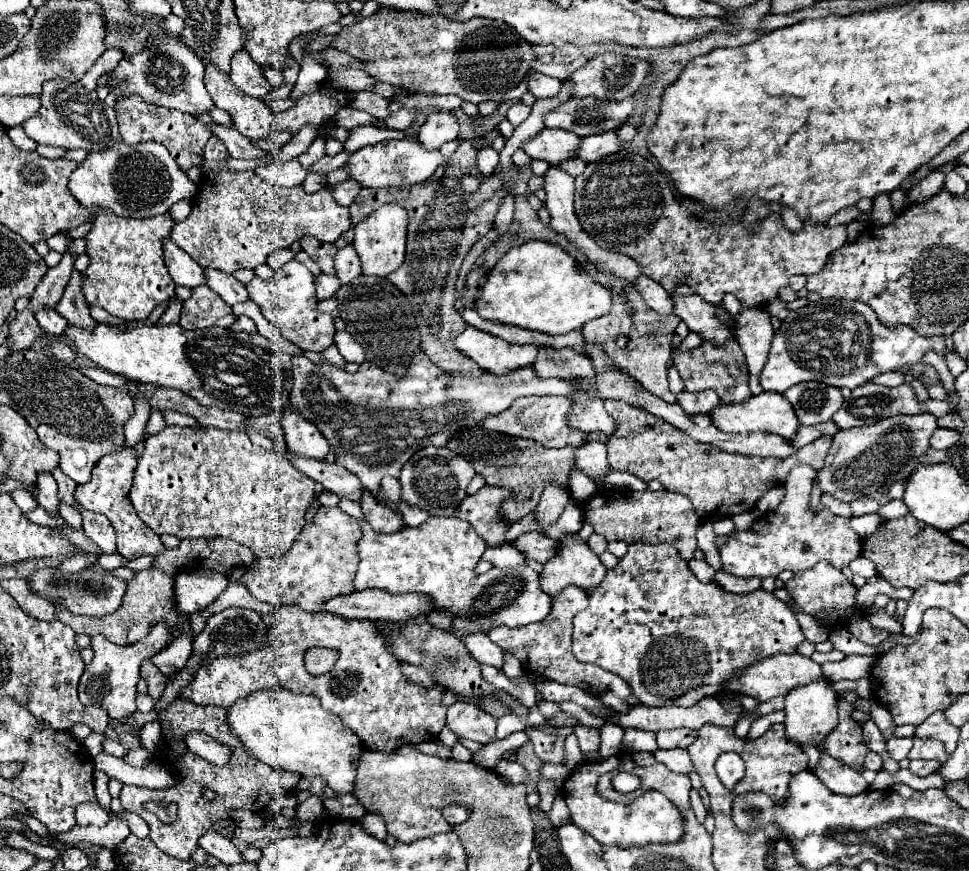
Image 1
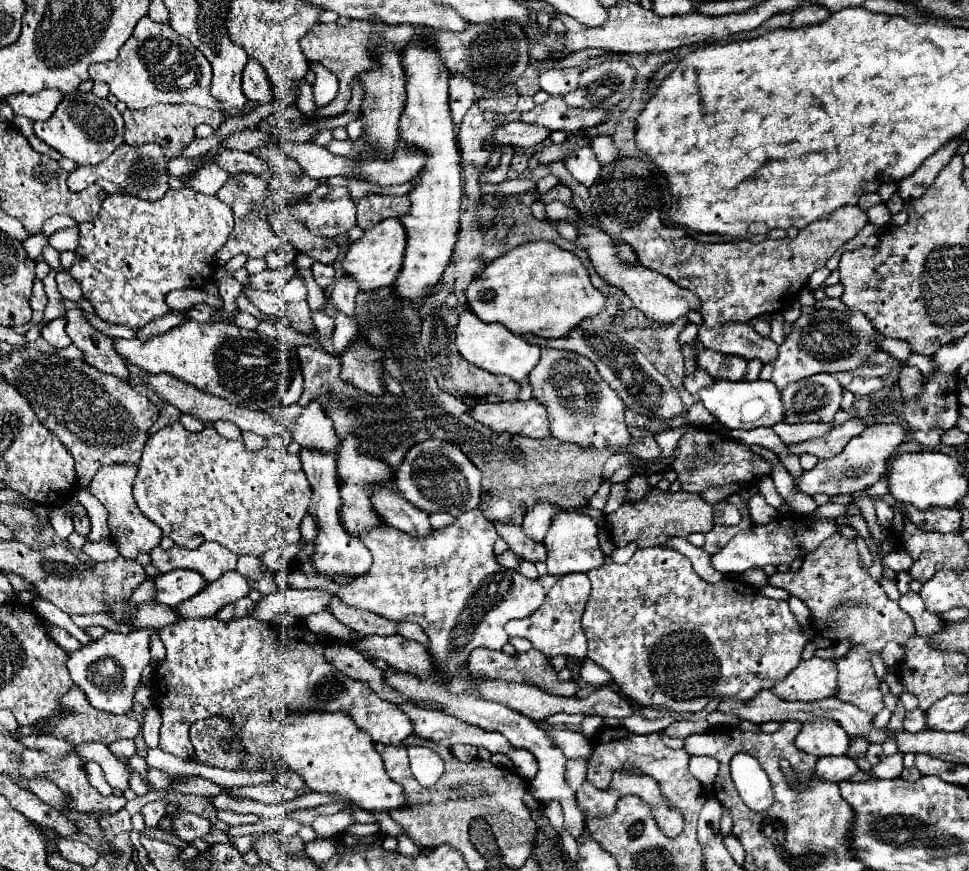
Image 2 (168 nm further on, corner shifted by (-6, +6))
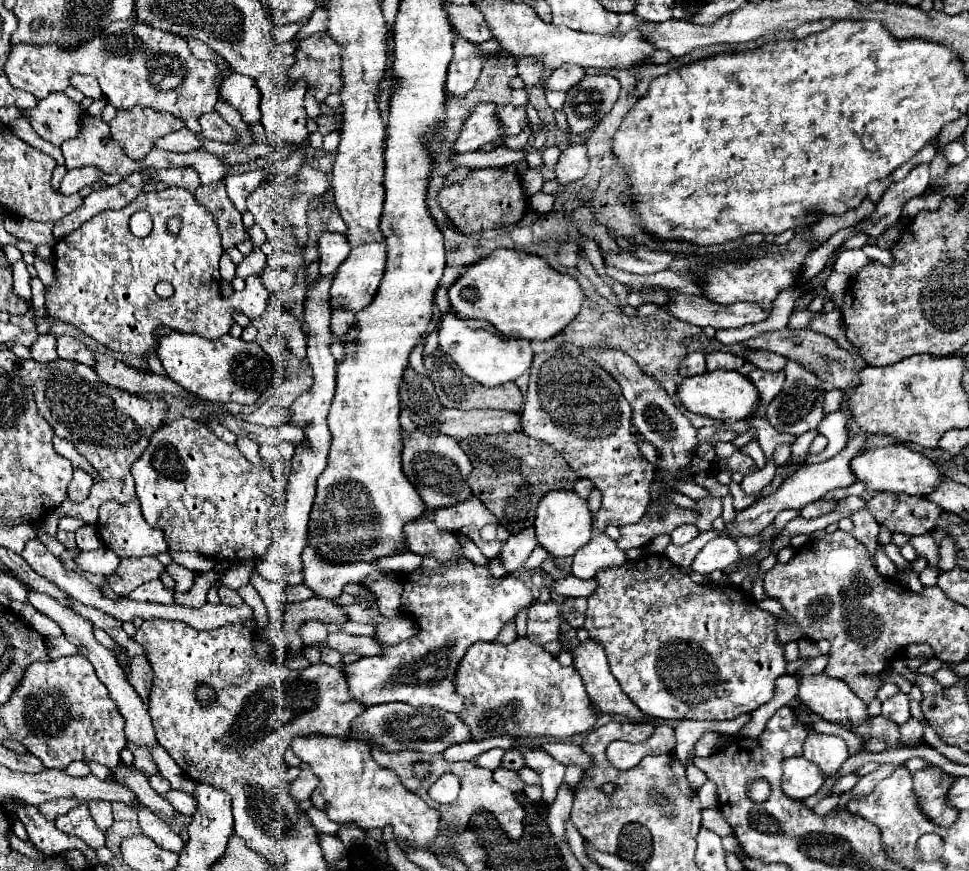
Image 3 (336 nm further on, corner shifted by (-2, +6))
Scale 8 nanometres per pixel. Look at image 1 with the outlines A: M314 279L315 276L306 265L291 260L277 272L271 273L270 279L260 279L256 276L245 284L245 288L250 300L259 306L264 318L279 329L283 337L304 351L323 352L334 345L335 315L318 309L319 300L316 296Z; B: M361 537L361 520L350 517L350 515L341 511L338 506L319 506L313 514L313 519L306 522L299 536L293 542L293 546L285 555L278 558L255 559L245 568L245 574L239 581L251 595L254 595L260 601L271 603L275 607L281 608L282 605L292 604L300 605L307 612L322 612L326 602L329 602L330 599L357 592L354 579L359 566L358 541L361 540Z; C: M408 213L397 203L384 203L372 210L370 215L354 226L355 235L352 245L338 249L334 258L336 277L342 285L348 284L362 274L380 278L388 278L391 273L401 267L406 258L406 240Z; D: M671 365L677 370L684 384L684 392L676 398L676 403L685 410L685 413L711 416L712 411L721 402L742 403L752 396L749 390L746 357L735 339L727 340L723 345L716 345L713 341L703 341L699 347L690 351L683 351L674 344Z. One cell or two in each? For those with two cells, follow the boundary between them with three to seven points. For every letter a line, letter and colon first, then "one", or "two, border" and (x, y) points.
A: one
B: one
C: two, border (352, 245), (359, 257), (362, 273)
D: two, border (684, 391), (698, 392), (711, 389), (721, 401)

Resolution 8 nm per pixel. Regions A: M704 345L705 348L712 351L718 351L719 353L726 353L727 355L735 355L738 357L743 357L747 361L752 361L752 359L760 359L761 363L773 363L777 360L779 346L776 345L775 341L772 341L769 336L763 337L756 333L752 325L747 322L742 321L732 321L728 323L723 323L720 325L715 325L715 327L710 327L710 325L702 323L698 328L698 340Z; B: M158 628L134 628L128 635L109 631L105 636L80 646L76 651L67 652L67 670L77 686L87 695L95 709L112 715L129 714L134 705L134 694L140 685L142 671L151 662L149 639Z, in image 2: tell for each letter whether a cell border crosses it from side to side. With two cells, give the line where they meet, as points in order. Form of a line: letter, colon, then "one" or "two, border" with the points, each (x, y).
A: one
B: one

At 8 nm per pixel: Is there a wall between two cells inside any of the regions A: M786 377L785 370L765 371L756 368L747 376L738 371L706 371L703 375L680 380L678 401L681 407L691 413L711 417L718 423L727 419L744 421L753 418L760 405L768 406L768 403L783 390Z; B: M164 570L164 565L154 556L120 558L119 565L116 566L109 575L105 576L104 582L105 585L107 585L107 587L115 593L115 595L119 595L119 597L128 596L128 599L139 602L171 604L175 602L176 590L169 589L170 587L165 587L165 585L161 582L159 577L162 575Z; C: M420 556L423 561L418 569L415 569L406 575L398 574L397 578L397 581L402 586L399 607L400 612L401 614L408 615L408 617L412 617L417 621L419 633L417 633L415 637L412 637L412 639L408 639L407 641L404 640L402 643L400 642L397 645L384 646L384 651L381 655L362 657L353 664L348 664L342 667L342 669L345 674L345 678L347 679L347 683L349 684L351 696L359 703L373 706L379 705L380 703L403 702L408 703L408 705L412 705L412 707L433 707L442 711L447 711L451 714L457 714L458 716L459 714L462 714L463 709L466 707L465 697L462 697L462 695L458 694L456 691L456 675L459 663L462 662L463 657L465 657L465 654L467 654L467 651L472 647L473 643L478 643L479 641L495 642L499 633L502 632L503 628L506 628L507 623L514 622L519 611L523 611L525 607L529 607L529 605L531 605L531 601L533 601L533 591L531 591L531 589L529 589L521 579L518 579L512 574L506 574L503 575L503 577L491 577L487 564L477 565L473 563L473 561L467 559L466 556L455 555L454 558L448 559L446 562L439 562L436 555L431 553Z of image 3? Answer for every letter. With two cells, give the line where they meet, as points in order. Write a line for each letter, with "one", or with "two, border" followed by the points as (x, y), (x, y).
A: two, border (746, 377), (758, 391), (761, 399), (760, 404)
B: two, border (159, 579), (153, 578), (139, 584), (128, 596)
C: one

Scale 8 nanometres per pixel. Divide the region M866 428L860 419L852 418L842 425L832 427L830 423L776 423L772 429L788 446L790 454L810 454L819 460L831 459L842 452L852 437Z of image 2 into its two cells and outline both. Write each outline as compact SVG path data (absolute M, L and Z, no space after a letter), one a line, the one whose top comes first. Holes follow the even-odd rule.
M852 418L842 425L832 427L827 434L804 441L804 443L790 444L788 450L795 456L810 454L818 457L819 460L831 459L839 455L850 439L861 434L865 428L865 424L860 419Z
M785 422L776 423L772 427L786 446L804 443L804 441L817 438L829 433L831 428L830 423L789 424Z

